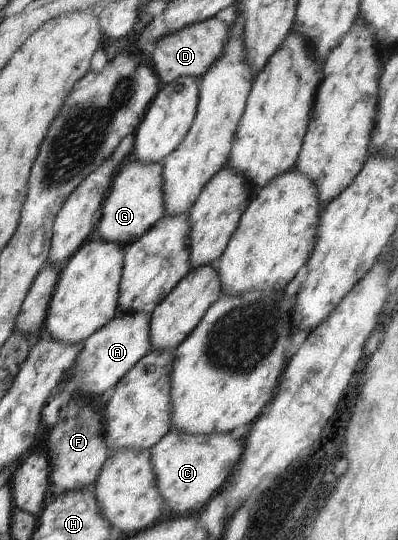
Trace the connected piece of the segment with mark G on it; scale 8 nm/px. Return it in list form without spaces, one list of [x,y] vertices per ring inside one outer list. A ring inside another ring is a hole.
[[[127,163],[113,181],[113,187],[100,212],[95,235],[103,241],[120,243],[123,247],[133,244],[166,217],[164,169],[162,163]]]

